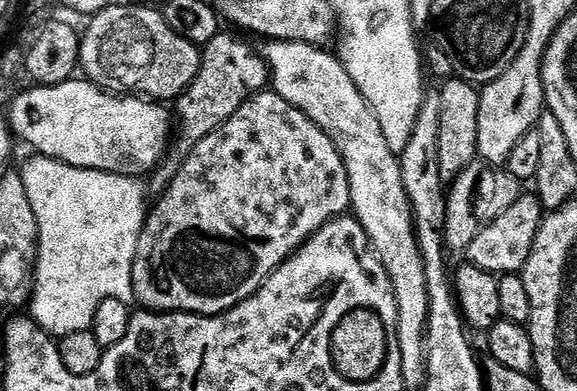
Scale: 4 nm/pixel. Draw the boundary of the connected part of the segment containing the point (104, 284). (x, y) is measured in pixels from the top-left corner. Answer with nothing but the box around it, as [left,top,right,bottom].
[18,154,150,338]

